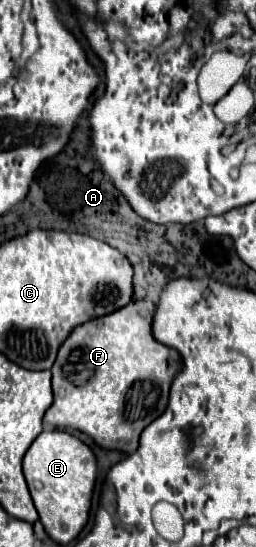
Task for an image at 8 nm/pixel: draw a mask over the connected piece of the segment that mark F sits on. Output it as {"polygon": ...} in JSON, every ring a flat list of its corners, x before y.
{"polygon":[[141,299,75,327,51,367,55,397,43,421,87,433,103,449,133,453,141,431,167,409,169,387,181,367,179,353,153,339,153,313,155,303]]}

